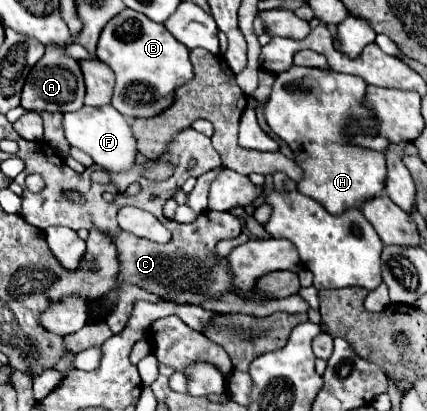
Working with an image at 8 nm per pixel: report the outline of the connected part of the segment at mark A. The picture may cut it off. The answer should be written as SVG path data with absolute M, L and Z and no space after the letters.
M46 45L44 57L34 65L22 89L22 107L34 111L78 111L84 105L84 77L76 59L66 55L64 45Z

